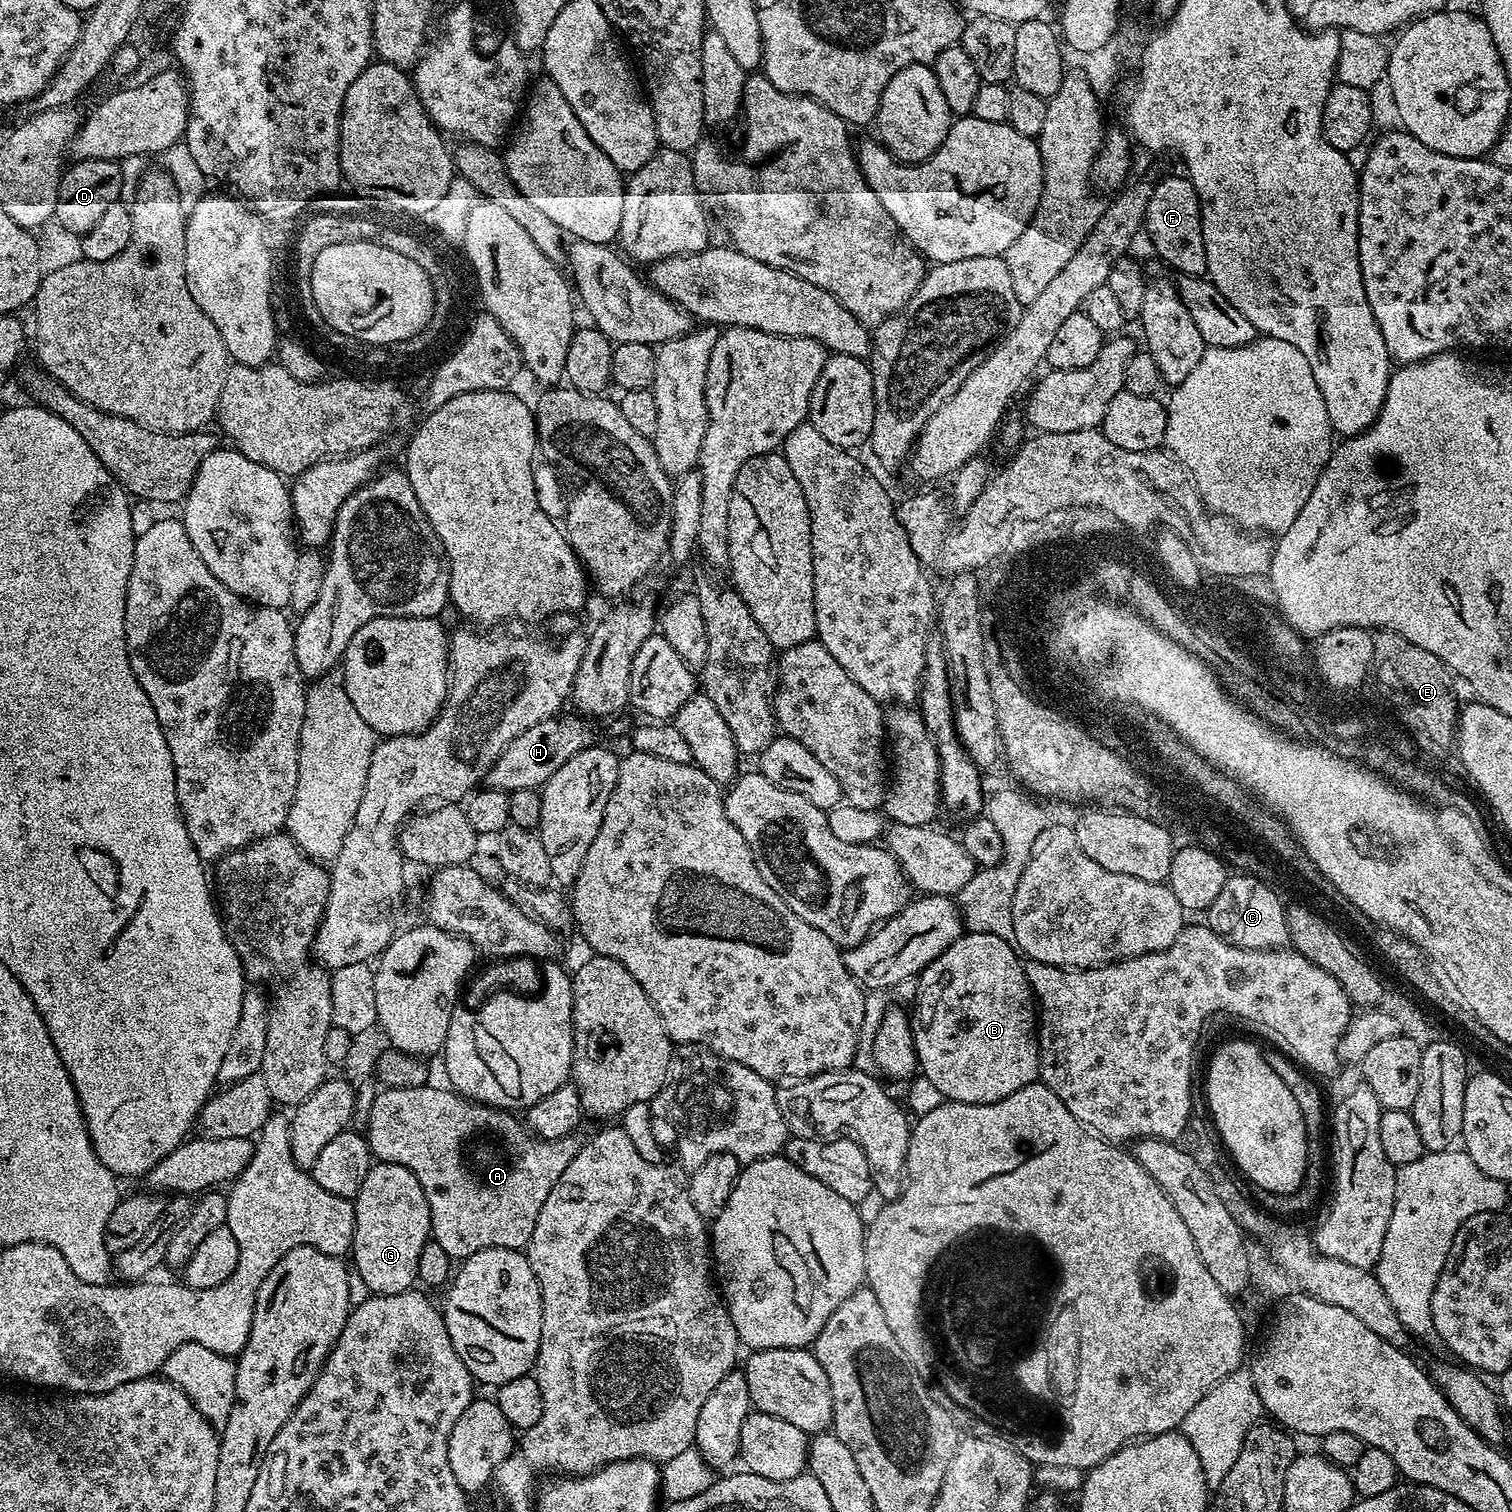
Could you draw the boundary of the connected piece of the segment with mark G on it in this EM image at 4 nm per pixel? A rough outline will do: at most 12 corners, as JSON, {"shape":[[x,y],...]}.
{"shape":[[373,1163],[354,1201],[351,1263],[369,1293],[417,1283],[424,1188]]}

